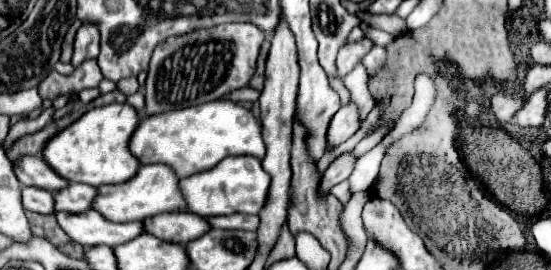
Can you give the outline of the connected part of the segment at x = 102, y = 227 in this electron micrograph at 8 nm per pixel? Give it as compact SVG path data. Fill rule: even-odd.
M86 210L80 214L68 214L68 212L58 212L56 214L58 226L78 244L82 246L118 246L124 244L138 234L142 234L142 222L126 222L126 224L116 224L104 220L98 212Z

